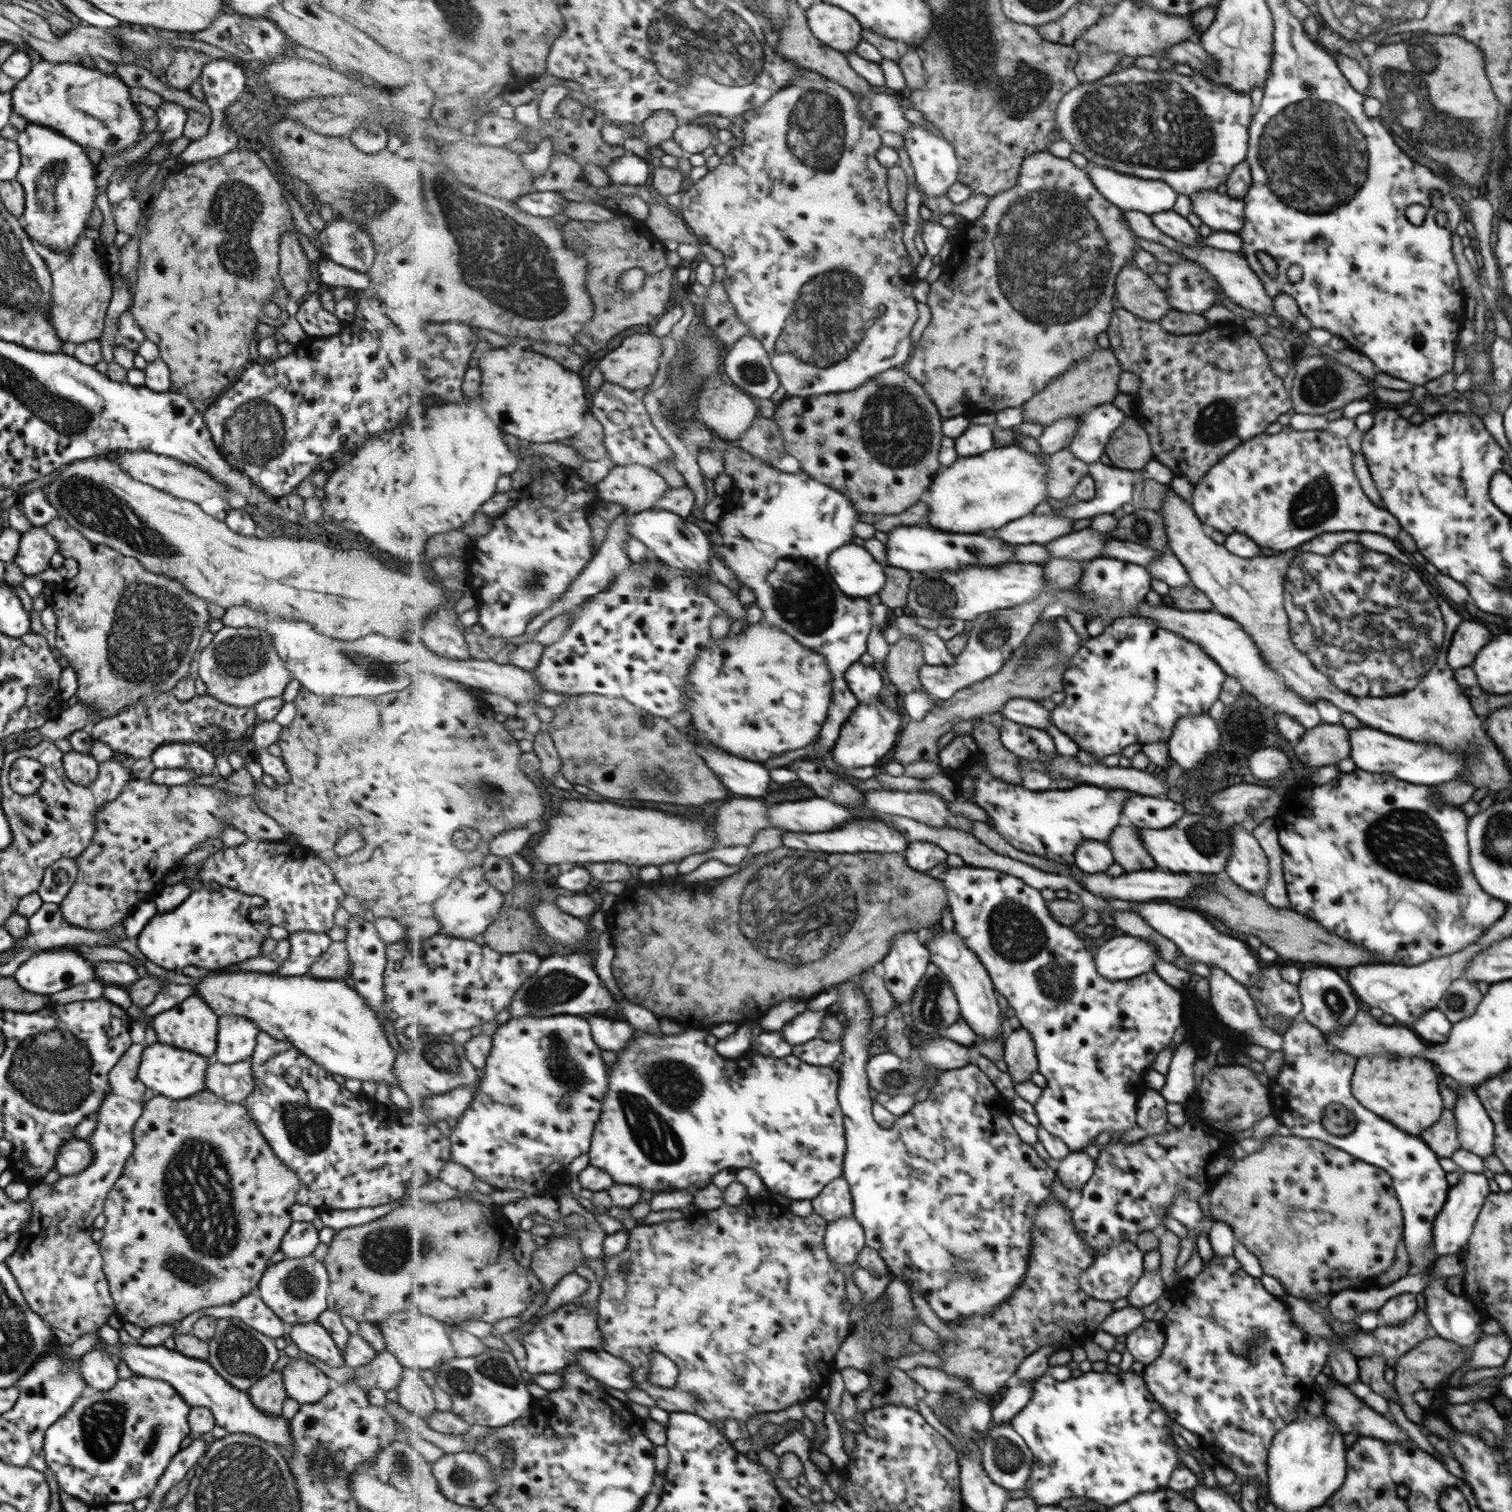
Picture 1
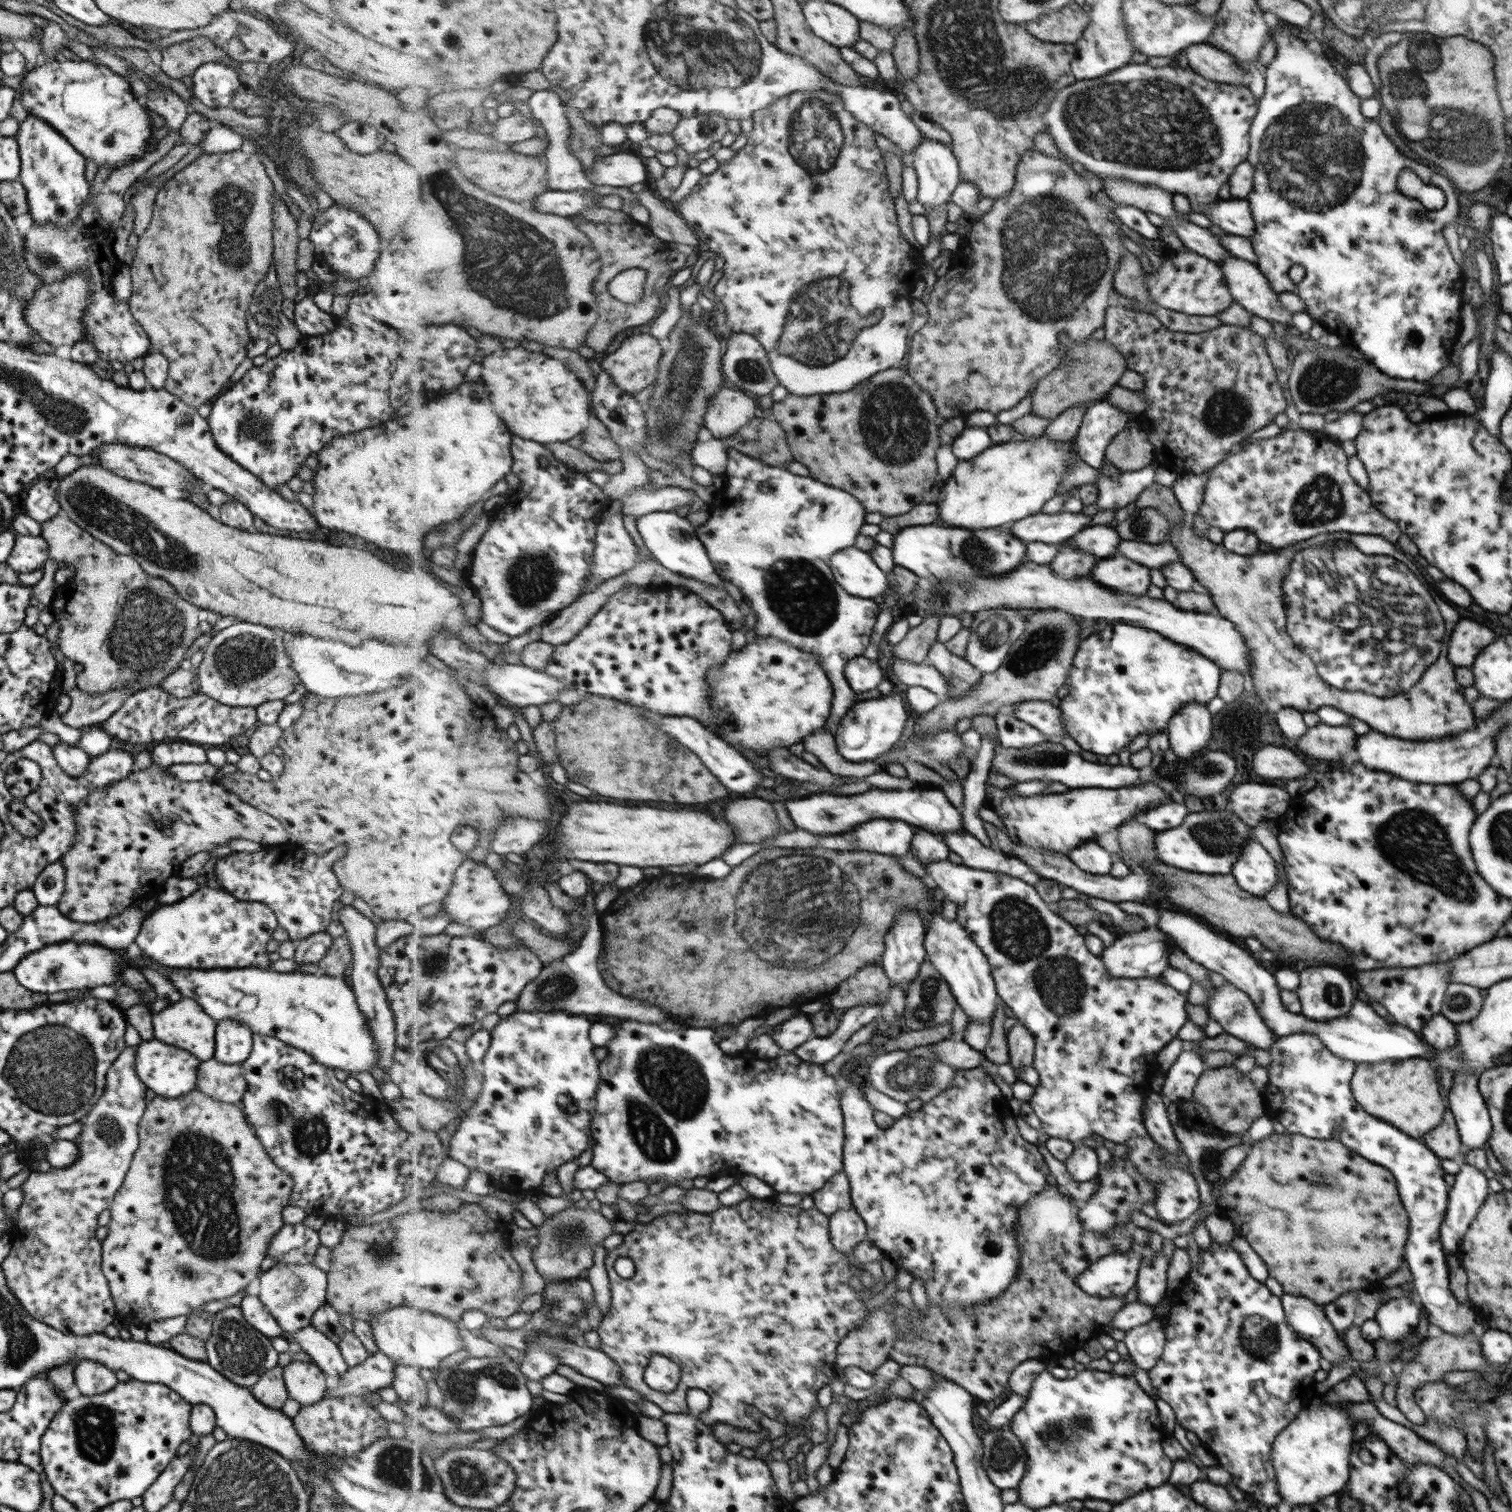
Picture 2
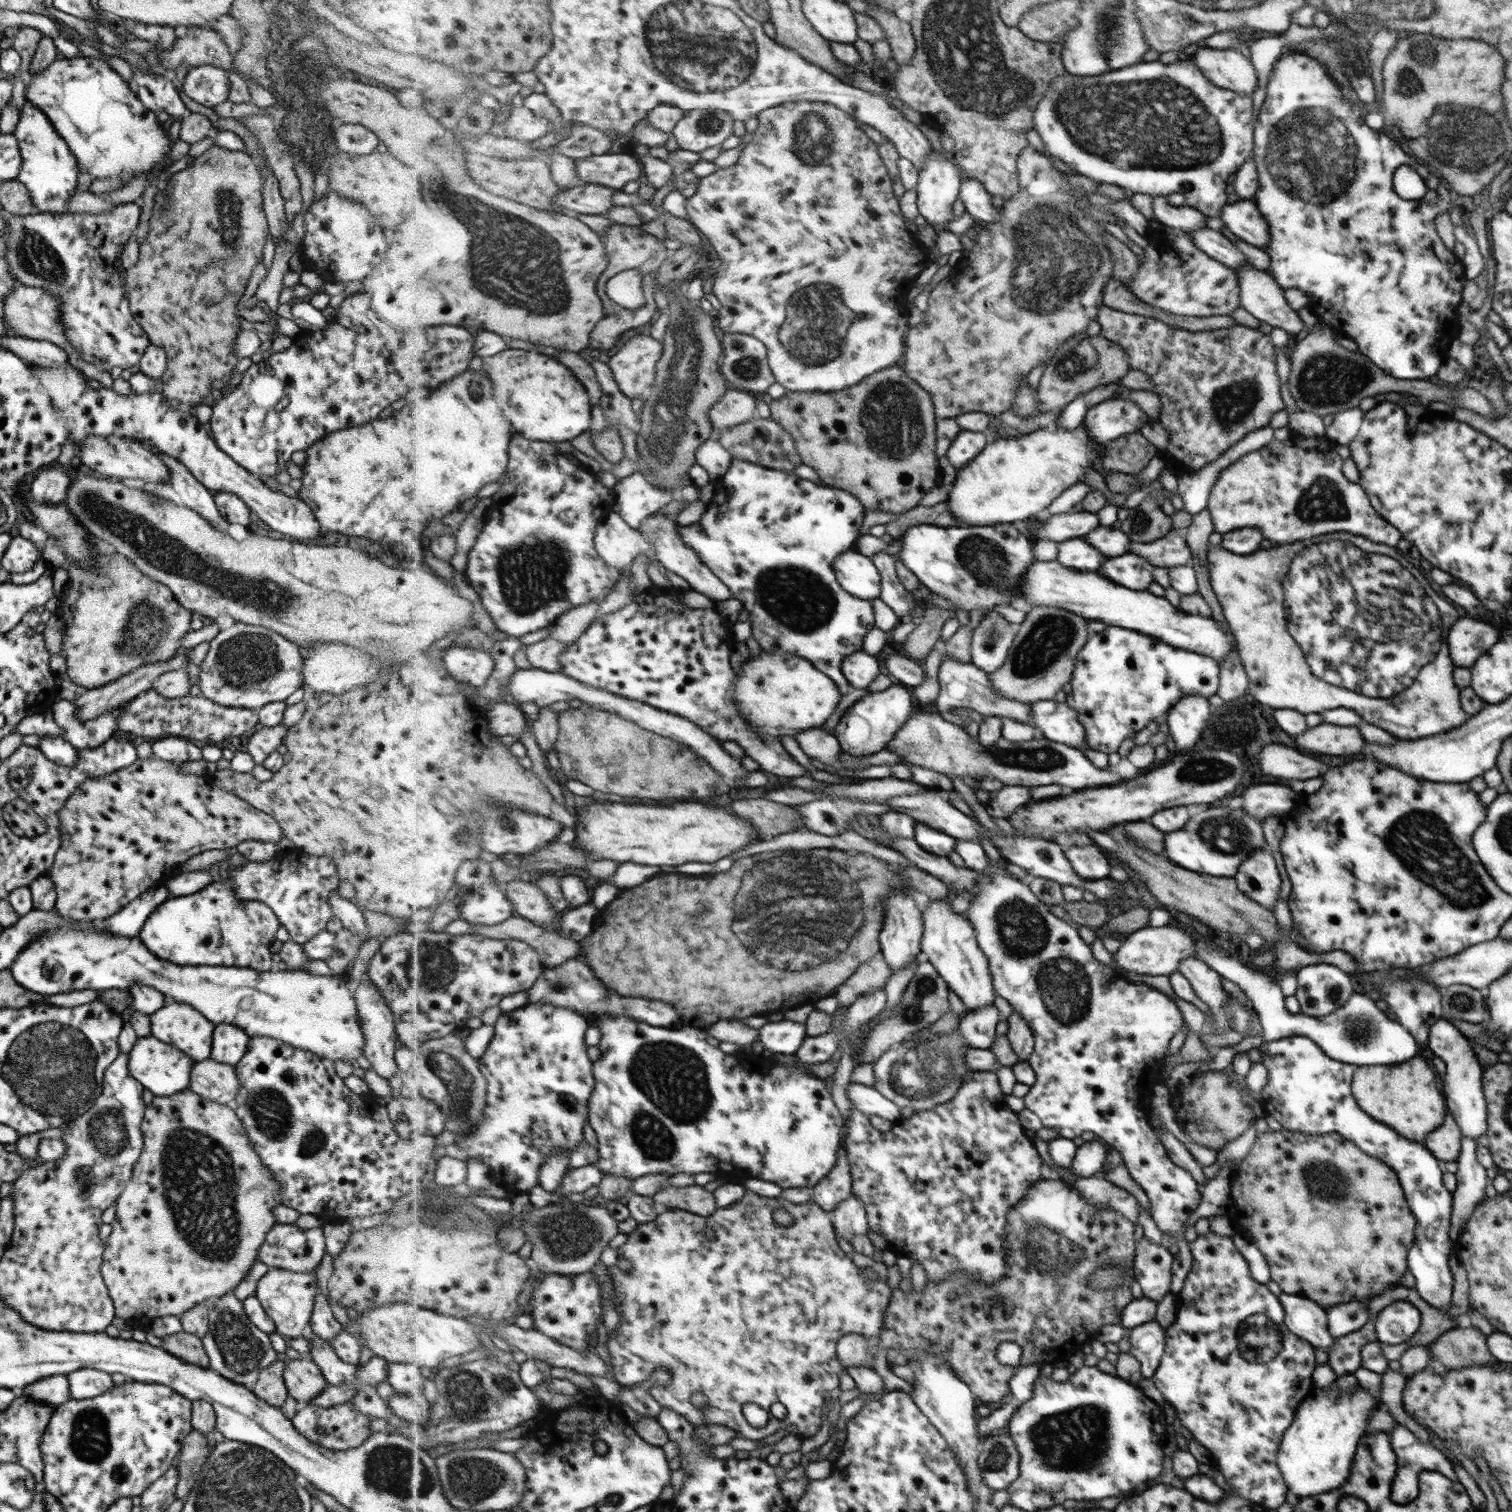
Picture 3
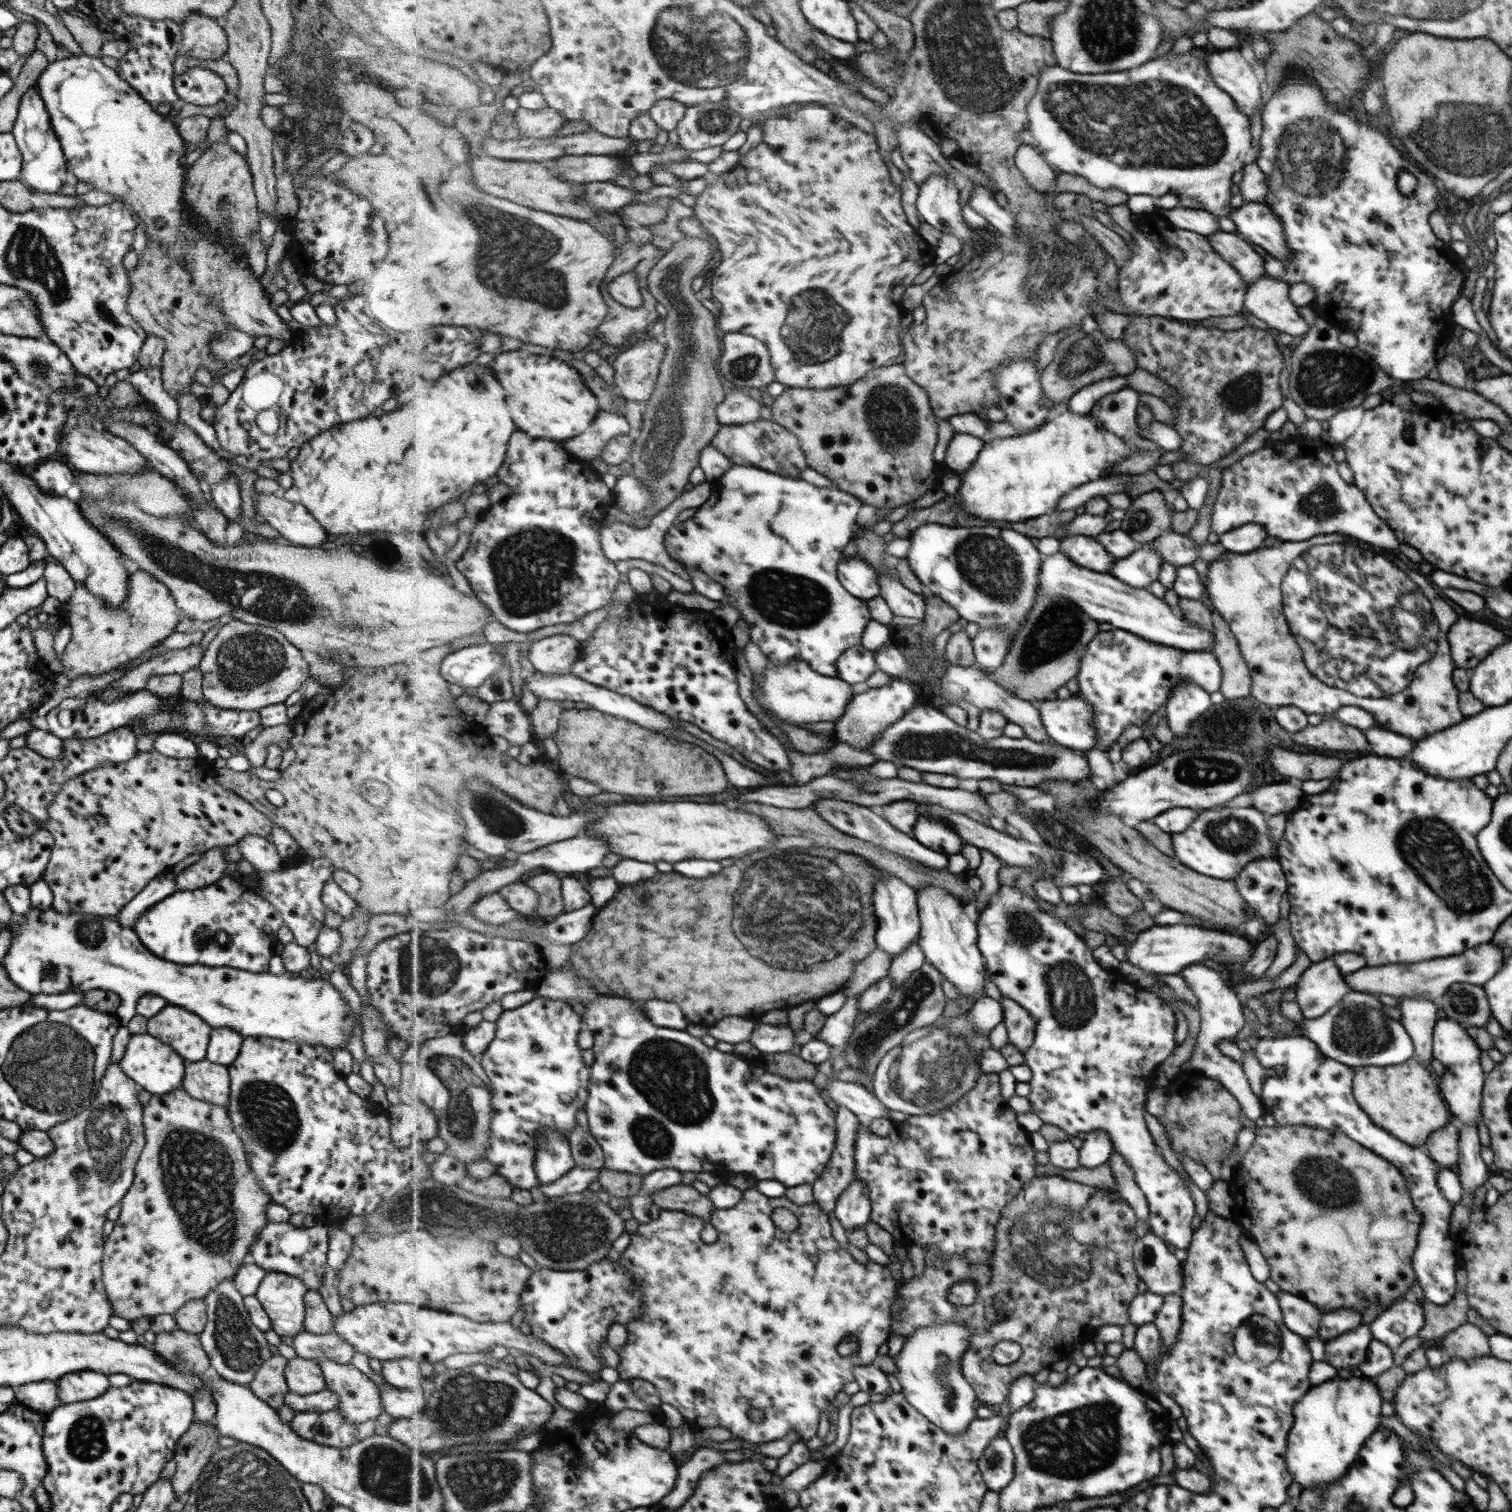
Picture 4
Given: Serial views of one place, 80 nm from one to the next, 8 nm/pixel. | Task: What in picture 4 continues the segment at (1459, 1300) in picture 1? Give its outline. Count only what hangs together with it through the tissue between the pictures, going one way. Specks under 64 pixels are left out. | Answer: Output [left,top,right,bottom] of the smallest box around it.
[1253,1036,1455,1305]

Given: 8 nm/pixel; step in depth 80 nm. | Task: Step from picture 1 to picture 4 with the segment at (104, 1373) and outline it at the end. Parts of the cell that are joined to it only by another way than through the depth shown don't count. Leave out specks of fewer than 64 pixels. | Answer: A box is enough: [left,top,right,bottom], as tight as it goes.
[56,1370,109,1404]

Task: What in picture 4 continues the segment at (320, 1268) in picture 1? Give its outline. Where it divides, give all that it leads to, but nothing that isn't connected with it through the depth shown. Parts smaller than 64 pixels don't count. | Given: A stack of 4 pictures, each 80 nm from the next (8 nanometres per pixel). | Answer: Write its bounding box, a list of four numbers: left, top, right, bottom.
[254,1272,306,1336]

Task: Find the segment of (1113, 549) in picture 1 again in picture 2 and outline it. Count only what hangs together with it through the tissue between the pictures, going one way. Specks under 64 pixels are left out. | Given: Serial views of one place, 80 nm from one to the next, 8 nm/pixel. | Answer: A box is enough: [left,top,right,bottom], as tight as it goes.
[1114,537,1180,569]

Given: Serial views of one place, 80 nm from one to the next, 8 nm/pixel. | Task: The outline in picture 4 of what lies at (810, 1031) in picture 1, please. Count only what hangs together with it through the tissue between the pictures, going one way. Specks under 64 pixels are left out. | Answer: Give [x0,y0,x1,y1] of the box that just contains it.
[749,1024,795,1058]

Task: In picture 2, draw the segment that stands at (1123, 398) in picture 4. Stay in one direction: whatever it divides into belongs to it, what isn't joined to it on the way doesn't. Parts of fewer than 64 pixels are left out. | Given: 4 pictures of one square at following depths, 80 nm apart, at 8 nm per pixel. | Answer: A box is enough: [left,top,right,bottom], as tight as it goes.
[1074,400,1136,469]

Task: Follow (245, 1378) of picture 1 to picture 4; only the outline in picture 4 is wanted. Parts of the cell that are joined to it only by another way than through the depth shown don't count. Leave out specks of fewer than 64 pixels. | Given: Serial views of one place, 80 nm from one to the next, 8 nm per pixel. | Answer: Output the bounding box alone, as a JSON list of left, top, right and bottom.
[198,1279,271,1387]

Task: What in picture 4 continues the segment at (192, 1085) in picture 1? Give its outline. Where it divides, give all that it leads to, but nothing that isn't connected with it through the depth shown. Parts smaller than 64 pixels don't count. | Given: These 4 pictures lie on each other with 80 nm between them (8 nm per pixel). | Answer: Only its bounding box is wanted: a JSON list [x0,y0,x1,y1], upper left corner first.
[117,1033,186,1095]

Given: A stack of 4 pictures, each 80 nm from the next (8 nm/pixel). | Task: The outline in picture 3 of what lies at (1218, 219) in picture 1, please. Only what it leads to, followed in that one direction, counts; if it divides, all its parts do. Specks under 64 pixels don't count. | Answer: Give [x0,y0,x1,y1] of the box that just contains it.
[1217,200,1270,249]

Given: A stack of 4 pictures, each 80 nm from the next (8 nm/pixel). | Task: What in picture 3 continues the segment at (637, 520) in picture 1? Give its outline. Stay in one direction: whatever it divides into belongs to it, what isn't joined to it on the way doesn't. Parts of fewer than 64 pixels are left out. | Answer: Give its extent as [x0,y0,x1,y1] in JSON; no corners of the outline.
[640,514,734,600]

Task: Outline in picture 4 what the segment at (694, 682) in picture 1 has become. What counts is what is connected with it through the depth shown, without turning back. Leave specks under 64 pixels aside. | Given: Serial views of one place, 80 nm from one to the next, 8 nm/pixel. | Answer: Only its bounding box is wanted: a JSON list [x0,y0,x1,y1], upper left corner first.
[752,660,854,726]

